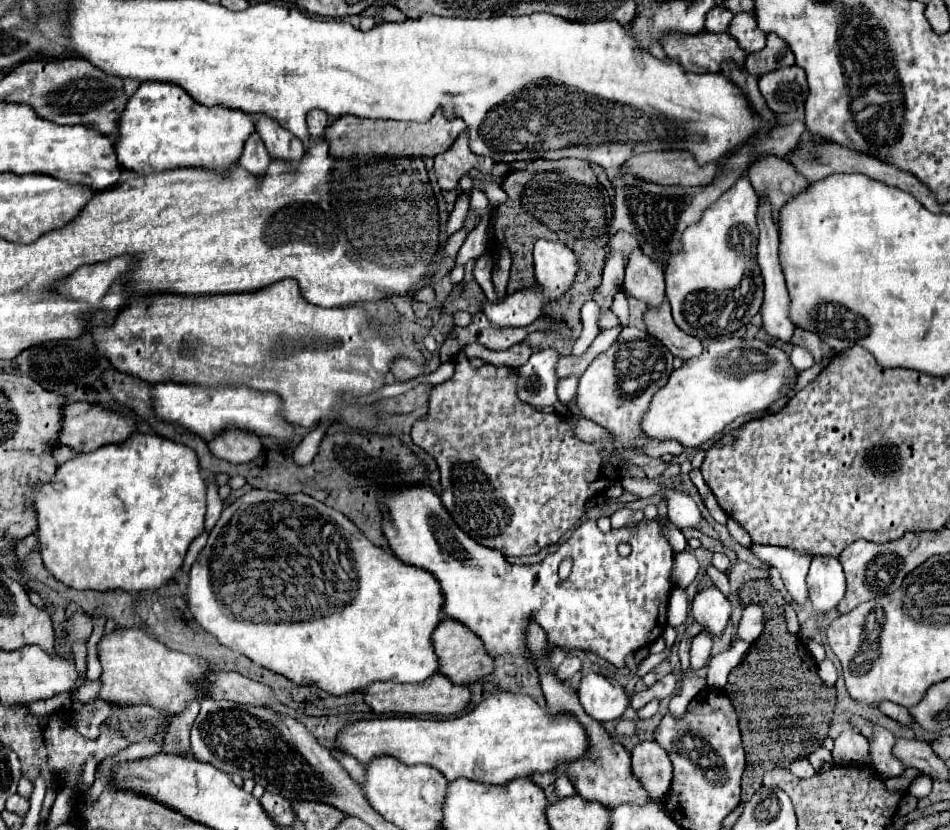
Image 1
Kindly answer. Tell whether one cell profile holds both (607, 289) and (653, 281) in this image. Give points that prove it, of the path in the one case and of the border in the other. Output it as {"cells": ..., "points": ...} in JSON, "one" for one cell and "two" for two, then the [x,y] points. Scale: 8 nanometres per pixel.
{"cells":"two","points":[[622,290],[626,261]]}

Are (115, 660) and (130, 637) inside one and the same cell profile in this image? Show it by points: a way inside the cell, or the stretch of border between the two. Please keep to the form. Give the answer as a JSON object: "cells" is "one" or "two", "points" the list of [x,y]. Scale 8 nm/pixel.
{"cells":"one","points":[[122,657]]}

